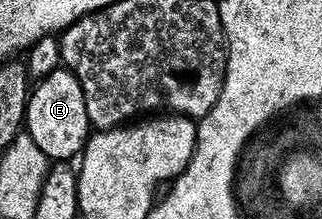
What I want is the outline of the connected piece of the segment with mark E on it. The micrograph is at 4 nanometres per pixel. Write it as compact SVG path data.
M62 66L47 74L47 78L36 81L32 85L29 99L25 101L23 128L50 161L69 162L72 161L72 156L73 159L80 157L85 142L91 135L91 125L79 78L75 78L73 72Z

